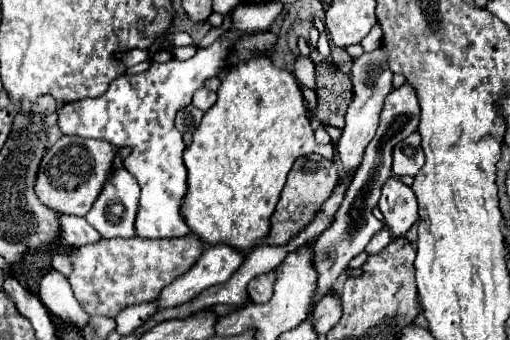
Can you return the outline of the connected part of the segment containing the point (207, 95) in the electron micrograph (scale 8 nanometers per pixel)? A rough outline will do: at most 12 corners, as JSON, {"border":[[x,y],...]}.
{"border":[[209,88],[193,94],[193,106],[207,112],[215,104],[217,94]]}

